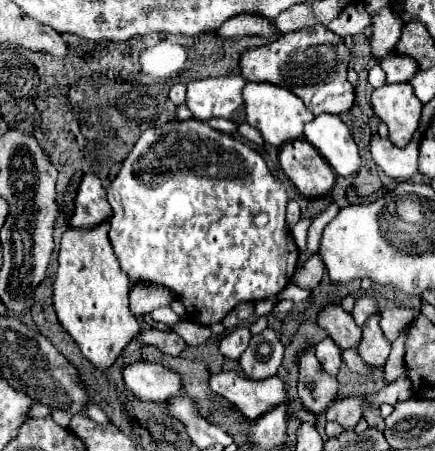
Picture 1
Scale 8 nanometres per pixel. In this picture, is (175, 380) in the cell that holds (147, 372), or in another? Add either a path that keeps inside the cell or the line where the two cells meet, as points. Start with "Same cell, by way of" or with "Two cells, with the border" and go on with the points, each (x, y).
Same cell, by way of (161, 380)

